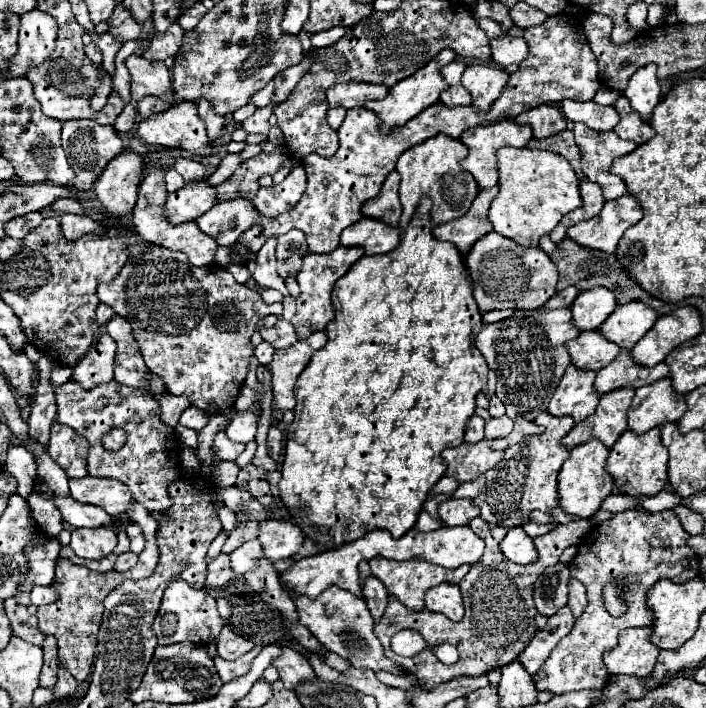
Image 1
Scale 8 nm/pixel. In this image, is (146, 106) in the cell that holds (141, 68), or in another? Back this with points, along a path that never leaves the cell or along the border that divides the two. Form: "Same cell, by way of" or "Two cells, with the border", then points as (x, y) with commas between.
Two cells, with the border (136, 106), (147, 95), (160, 97), (169, 105)

